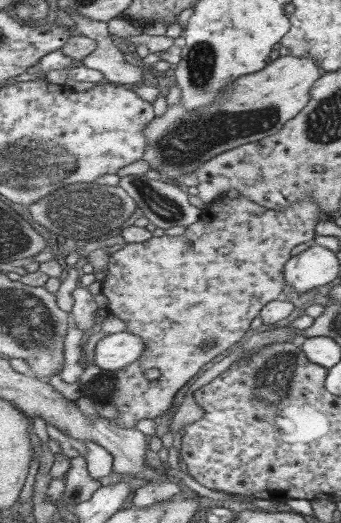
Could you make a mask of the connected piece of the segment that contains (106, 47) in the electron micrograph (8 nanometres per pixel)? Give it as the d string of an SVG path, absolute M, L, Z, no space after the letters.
M111 34L107 38L99 36L93 40L97 40L99 46L97 46L95 53L84 59L85 66L101 70L106 74L106 78L115 84L131 86L143 84L147 80L145 69L127 62L125 52L113 44Z

